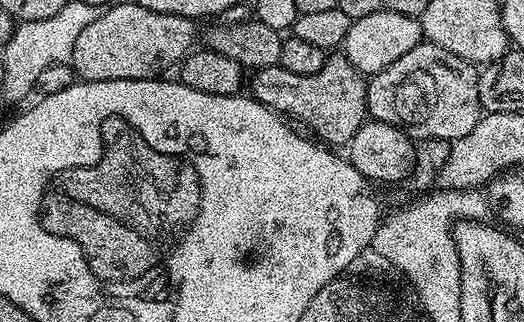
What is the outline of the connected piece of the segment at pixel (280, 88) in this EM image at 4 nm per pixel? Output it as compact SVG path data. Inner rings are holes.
M331 54L320 73L288 73L288 69L280 66L255 71L249 76L248 91L253 99L263 103L271 111L277 111L279 115L291 120L299 119L304 126L311 127L315 131L313 134L323 144L349 144L368 119L367 82L367 76L357 71L345 57Z

